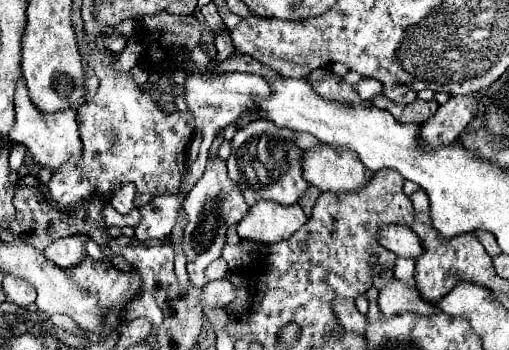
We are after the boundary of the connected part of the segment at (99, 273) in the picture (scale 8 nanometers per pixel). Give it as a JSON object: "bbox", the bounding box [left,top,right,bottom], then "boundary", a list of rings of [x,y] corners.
{"bbox":[70,257,142,311],"boundary":[[[86,257],[78,267],[70,271],[70,275],[74,275],[74,281],[80,287],[88,289],[100,299],[100,307],[104,311],[114,309],[118,301],[128,295],[136,295],[142,287],[140,277],[130,277],[130,273],[114,271],[114,265],[108,259],[96,261]]]}

